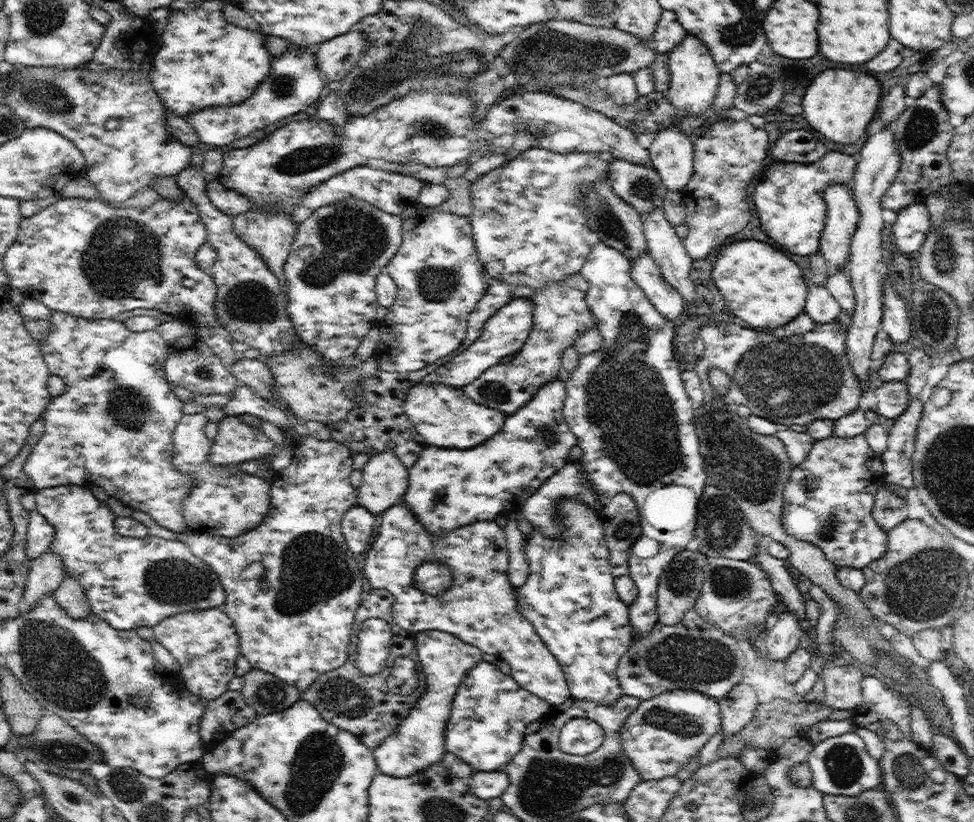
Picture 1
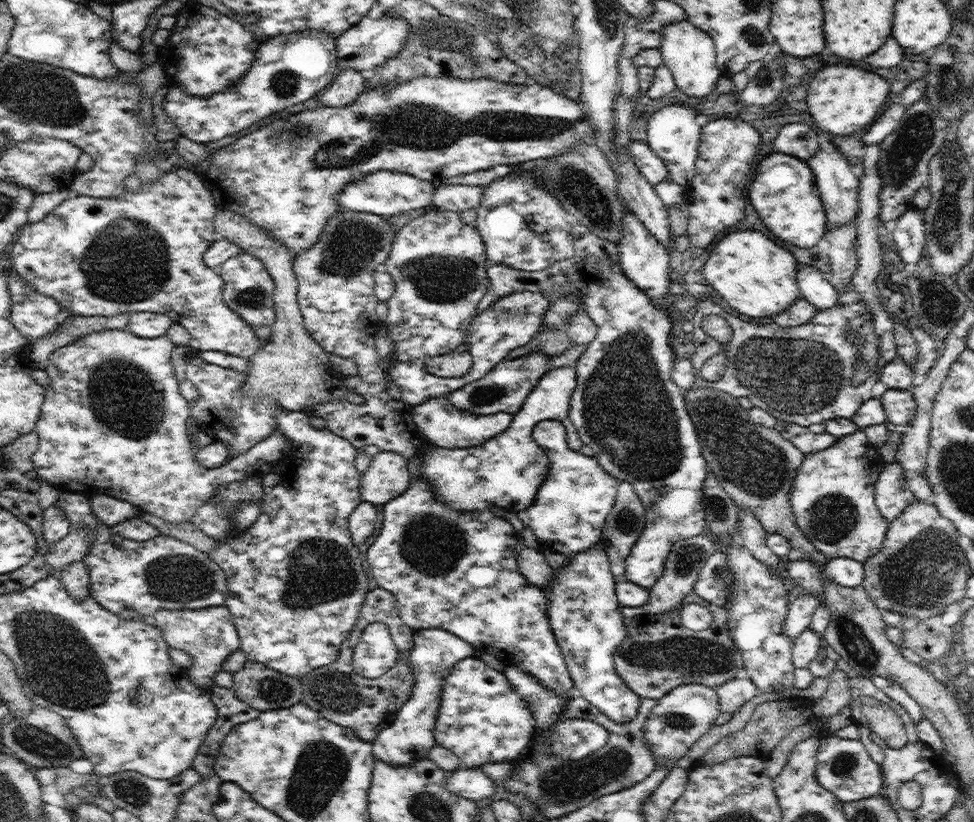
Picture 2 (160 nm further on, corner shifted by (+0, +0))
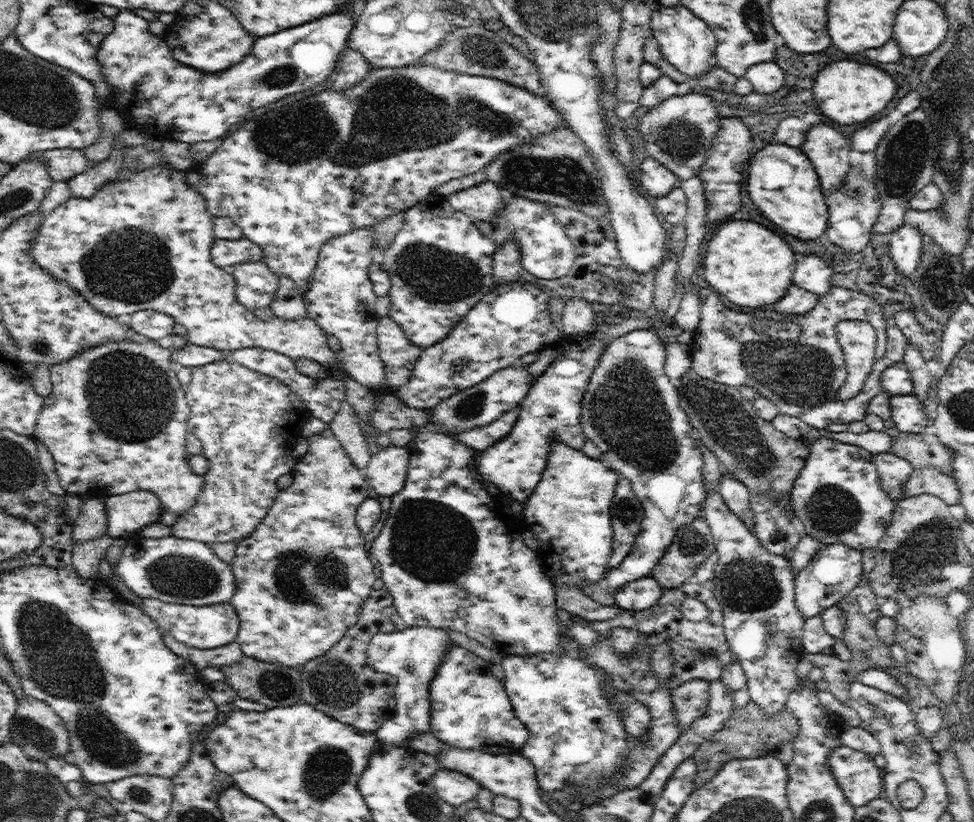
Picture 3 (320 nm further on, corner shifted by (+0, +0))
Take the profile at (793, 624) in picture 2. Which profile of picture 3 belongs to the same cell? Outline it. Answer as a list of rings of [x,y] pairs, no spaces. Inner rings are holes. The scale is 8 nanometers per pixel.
[[[830,544],[820,549],[810,562],[796,572],[795,603],[805,620],[821,615],[823,610],[841,602],[846,594],[853,591],[864,578],[863,551],[850,549],[846,544]]]

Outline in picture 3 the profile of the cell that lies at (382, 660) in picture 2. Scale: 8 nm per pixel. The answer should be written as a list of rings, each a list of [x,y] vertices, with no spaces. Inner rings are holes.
[[[408,626],[404,630],[371,636],[368,643],[367,664],[378,672],[397,678],[396,706],[393,718],[380,725],[375,732],[379,743],[390,746],[411,746],[411,738],[431,727],[430,683],[445,652],[454,644],[444,629],[429,626]]]

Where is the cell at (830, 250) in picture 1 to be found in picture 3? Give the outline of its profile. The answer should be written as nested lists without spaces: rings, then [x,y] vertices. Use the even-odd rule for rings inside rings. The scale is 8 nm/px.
[[[814,122],[801,149],[814,165],[824,194],[837,191],[851,169],[848,163],[850,139],[824,122]]]

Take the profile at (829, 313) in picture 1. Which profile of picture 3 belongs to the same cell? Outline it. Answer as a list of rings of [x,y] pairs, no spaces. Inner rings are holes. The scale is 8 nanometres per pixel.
[[[802,255],[798,258],[796,272],[793,274],[793,284],[820,296],[826,296],[832,286],[830,284],[833,269],[817,255]]]

